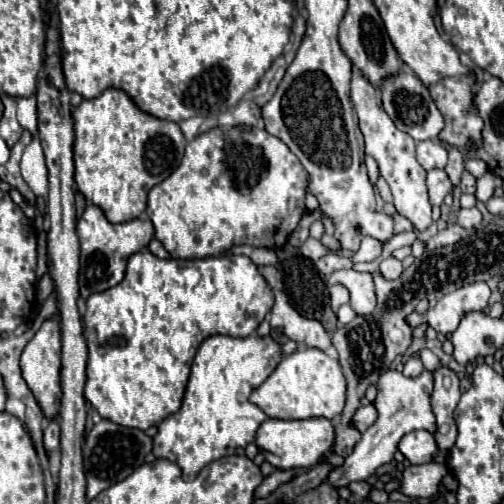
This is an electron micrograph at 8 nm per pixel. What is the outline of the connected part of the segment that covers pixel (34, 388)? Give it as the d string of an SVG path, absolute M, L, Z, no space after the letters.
M46 319L42 323L42 327L38 329L38 333L32 337L32 341L26 345L22 359L20 359L20 367L22 367L22 375L30 387L30 391L34 393L36 401L40 403L44 415L48 419L58 415L60 409L60 397L62 397L62 387L60 387L60 353L62 353L62 333L60 333L60 321L58 319Z

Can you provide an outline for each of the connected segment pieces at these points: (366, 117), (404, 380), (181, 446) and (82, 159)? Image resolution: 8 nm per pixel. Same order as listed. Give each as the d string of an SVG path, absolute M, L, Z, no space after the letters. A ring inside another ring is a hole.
M352 69L350 97L360 119L360 131L366 141L366 155L372 155L378 161L380 175L390 185L398 213L410 219L418 231L428 229L432 223L432 205L428 201L428 191L426 191L426 171L416 161L416 141L408 133L396 129L396 125L390 121L390 117L384 113L380 105L378 91L374 89L374 85L370 85L370 81L366 81L366 77L362 77L360 69Z
M388 369L378 379L378 397L374 399L374 407L378 411L378 417L374 425L362 435L352 455L346 457L344 465L338 469L332 469L328 475L328 483L334 487L346 487L352 481L364 481L370 475L376 473L378 467L390 463L394 459L396 447L400 439L416 429L426 429L434 434L436 422L434 413L430 409L430 393L432 393L432 373L424 371L420 377L404 377L400 371Z
M270 335L208 337L193 359L182 407L158 425L152 453L158 459L170 459L180 465L182 477L192 481L210 461L234 455L238 447L252 443L256 429L266 421L266 413L250 403L248 397L278 367L278 361L282 361L282 349Z
M106 89L96 99L84 99L72 115L78 191L98 205L110 223L136 219L146 209L148 191L180 165L186 139L178 123L140 111L122 89Z

